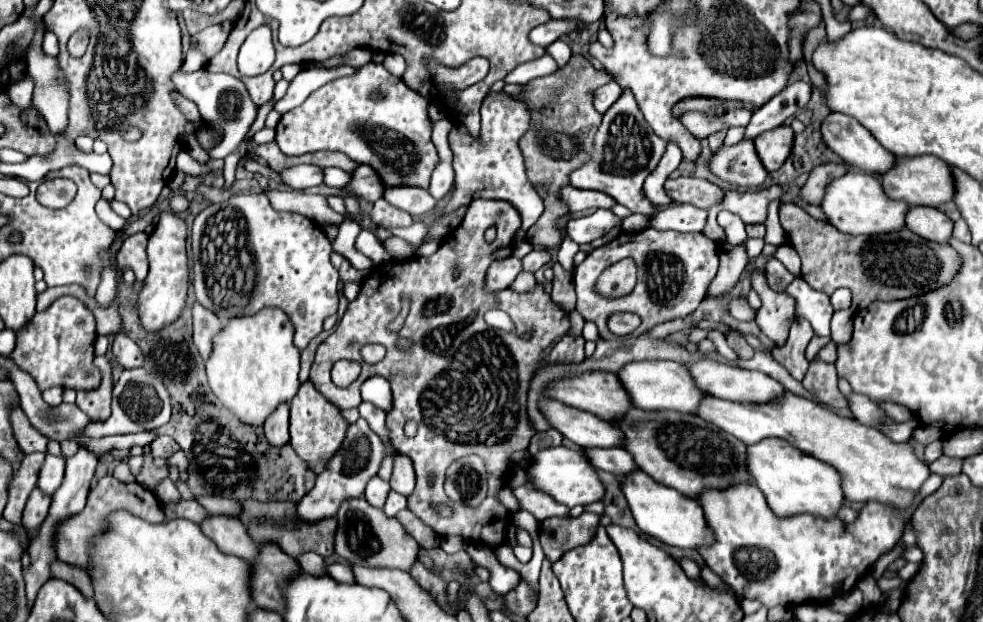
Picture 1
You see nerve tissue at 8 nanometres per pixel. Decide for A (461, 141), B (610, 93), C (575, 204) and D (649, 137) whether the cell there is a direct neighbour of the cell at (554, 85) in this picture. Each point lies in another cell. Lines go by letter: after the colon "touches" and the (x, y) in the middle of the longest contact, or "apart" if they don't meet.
A: touches (525, 164)
B: touches (601, 85)
C: touches (562, 199)
D: touches (584, 163)

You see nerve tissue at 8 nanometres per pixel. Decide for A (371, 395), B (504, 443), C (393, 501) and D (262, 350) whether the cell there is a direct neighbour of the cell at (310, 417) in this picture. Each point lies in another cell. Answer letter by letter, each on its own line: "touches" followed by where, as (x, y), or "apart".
A: apart
B: touches (323, 395)
C: apart
D: touches (296, 393)

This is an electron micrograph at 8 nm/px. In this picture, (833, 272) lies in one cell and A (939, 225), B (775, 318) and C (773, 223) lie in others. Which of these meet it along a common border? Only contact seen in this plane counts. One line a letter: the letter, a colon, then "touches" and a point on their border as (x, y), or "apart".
A: touches (925, 239)
B: apart
C: touches (779, 221)

